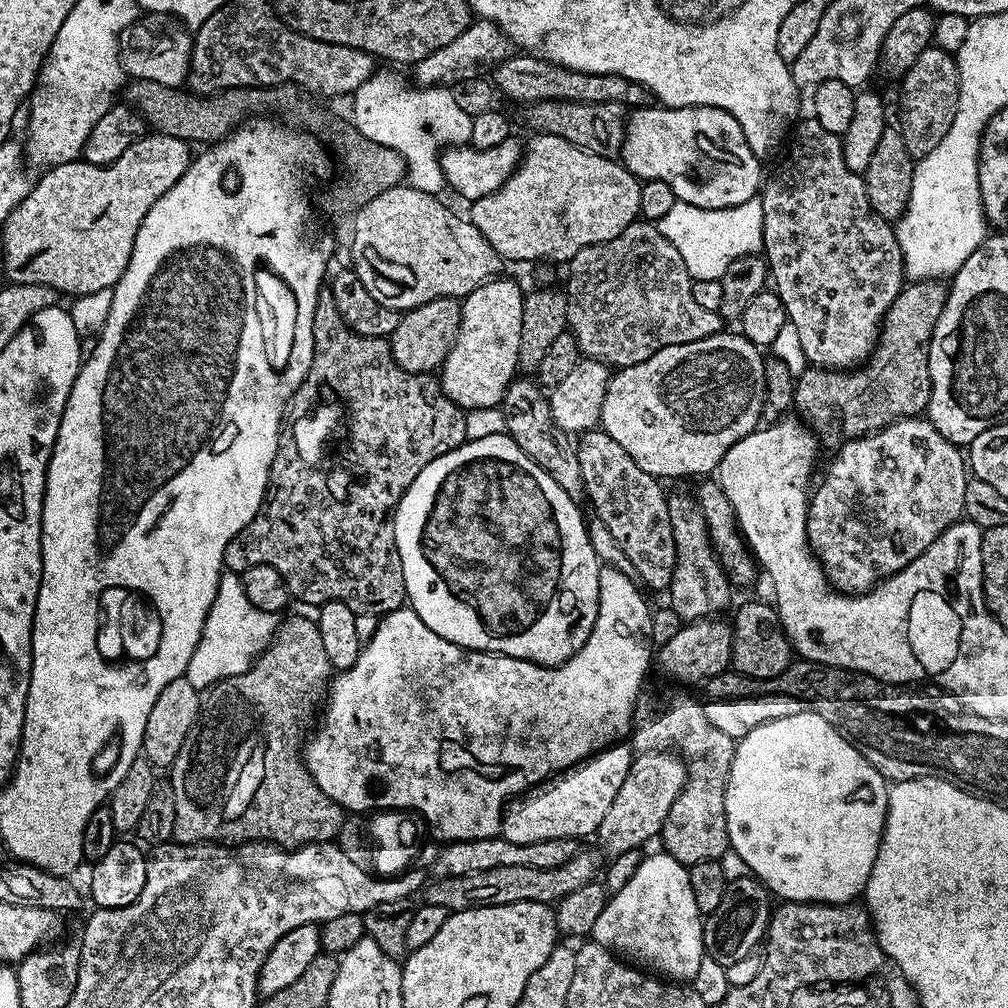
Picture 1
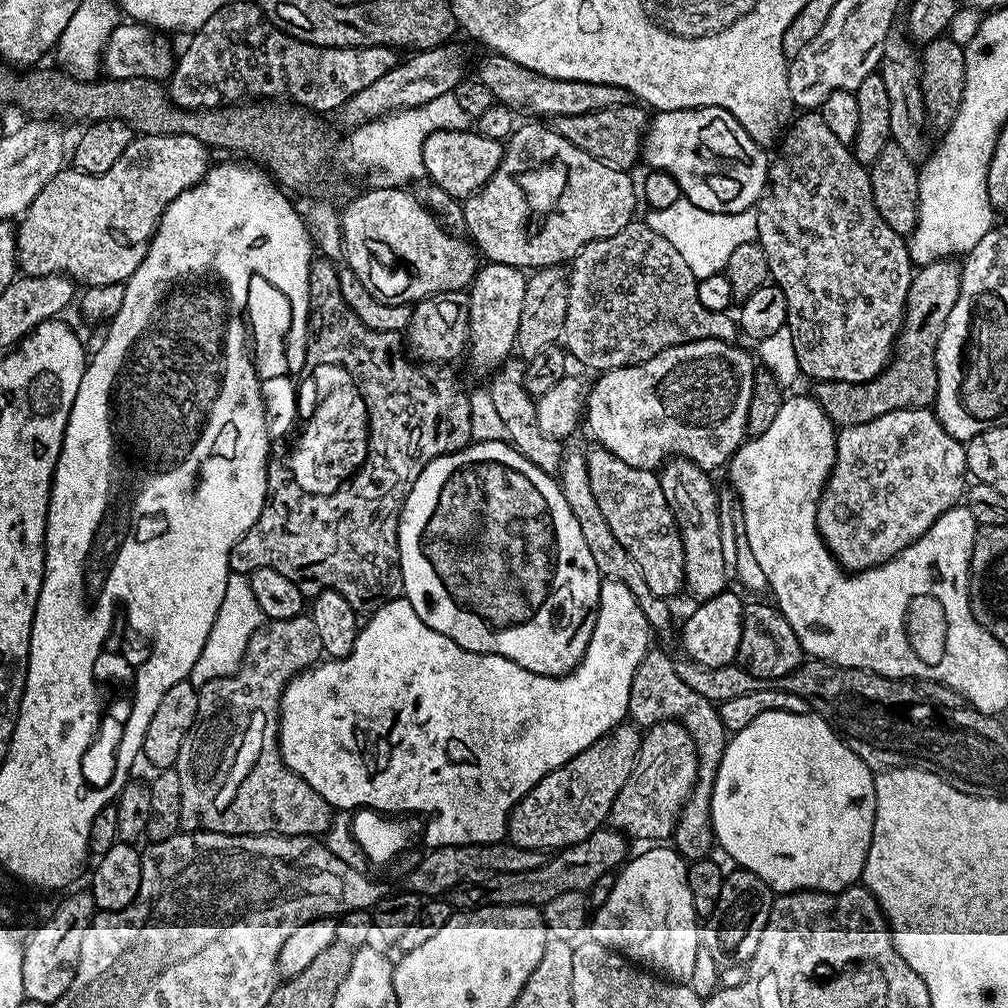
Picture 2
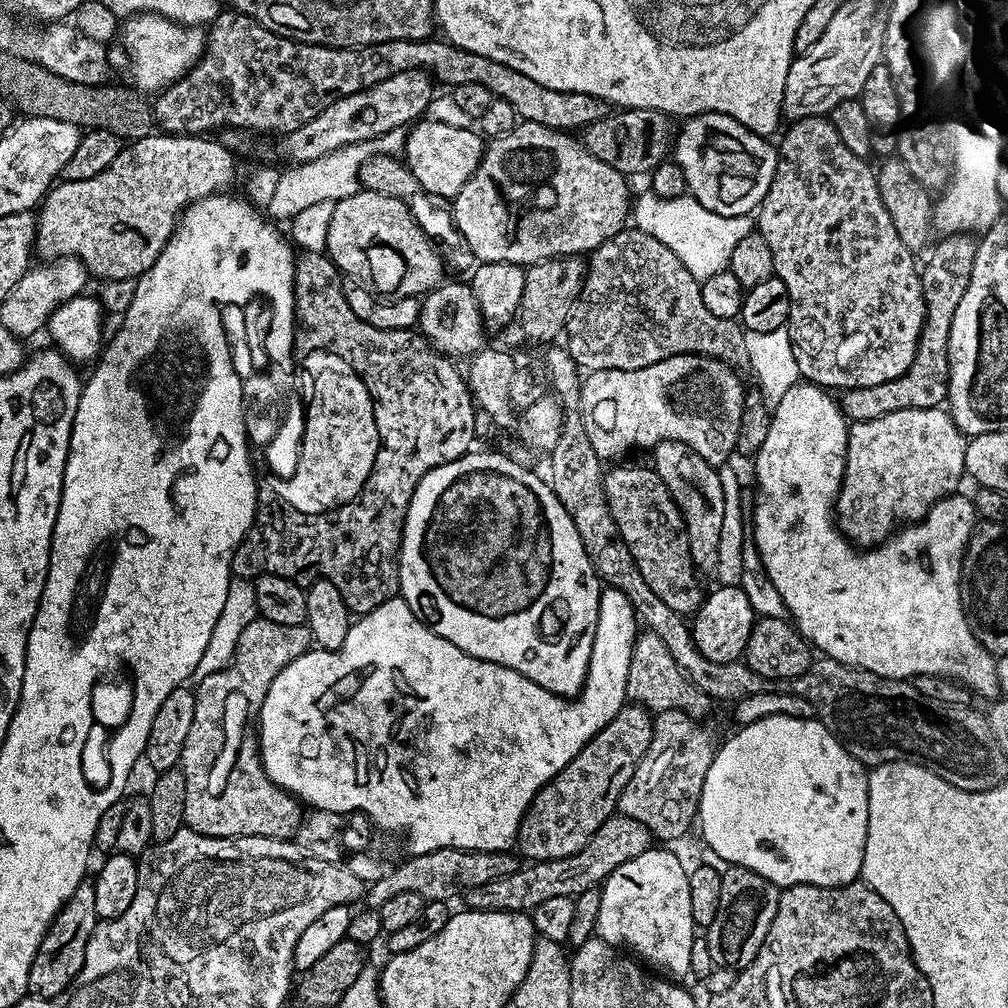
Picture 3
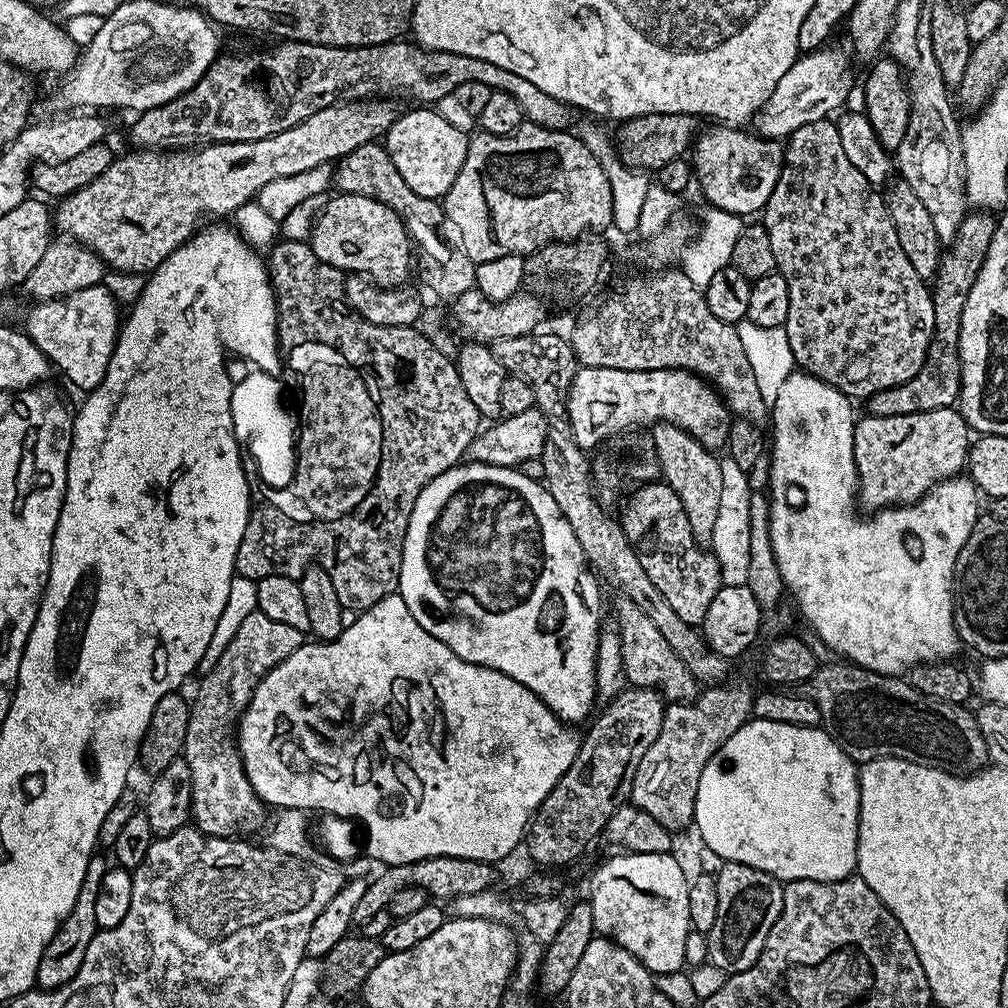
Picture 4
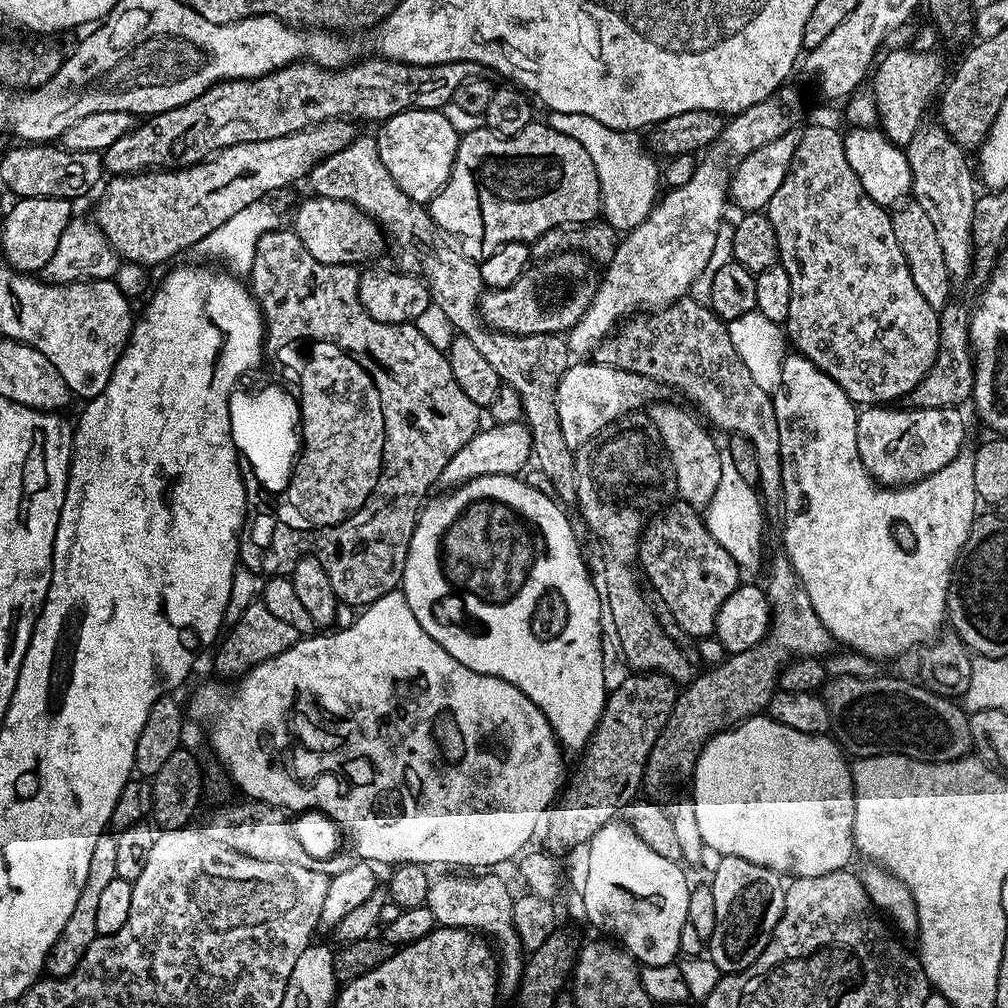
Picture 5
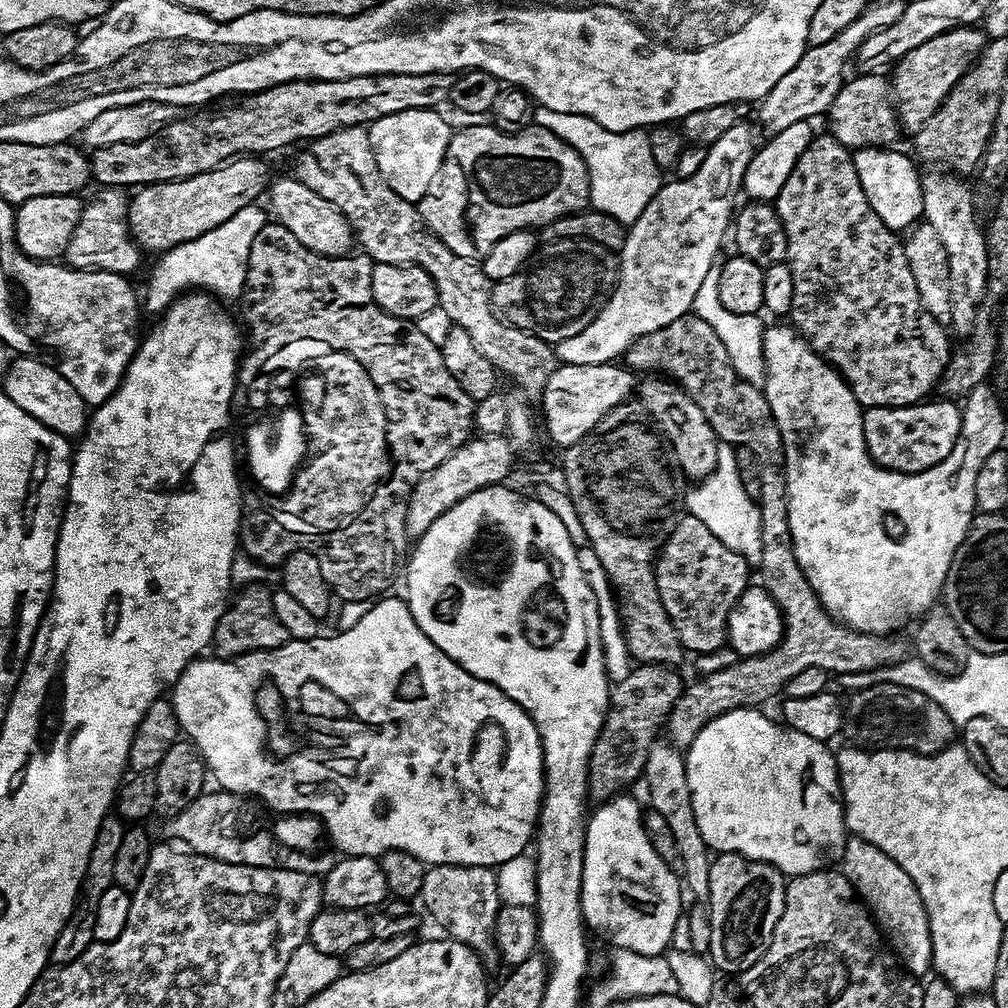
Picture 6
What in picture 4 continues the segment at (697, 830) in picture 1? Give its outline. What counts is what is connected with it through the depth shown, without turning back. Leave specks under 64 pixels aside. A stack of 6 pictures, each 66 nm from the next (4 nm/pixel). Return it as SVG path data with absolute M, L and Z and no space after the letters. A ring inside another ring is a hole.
M617 595L616 624L620 633L620 649L622 650L622 666L625 681L633 688L655 688L665 701L674 704L686 704L700 695L702 688L697 684L694 674L686 670L686 662L670 650L670 642L666 642L664 635L654 626L653 620L634 606L628 596Z

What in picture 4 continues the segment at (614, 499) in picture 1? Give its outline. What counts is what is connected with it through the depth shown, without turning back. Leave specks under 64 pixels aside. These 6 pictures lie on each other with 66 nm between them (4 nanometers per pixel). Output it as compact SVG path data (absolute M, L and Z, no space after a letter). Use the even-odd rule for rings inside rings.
M663 482L639 485L628 498L622 523L628 541L638 554L638 562L642 562L642 570L646 570L650 582L658 586L662 598L670 602L682 622L703 625L706 610L710 610L714 594L722 587L720 563L692 536L690 518L682 510L682 498Z

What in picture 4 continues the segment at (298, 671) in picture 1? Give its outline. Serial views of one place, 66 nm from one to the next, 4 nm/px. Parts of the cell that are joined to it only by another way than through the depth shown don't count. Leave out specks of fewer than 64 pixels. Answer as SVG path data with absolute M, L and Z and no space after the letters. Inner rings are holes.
M257 610L248 615L242 626L238 626L234 638L230 638L230 646L222 650L222 658L218 658L212 669L199 677L201 680L196 688L196 701L193 699L190 704L192 713L186 726L186 742L182 757L190 766L190 777L193 782L190 820L200 832L208 836L232 838L238 834L235 832L252 832L265 823L266 805L244 772L244 762L234 739L234 725L248 709L248 703L252 701L252 692L260 685L267 672L282 664L286 658L290 658L290 654L294 654L294 650L298 650L304 643L305 633L294 630L294 626L285 626L283 622L274 622L274 618L266 618L266 614Z

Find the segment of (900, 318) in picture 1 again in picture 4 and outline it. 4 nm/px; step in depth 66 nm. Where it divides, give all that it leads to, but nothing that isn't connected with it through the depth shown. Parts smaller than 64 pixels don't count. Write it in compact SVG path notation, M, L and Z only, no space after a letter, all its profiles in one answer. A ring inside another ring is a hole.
M972 210L965 215L964 221L958 226L958 234L952 239L951 244L943 249L940 265L930 284L934 302L934 334L928 352L924 355L924 365L920 367L918 374L914 374L914 378L910 378L910 382L902 382L902 386L894 386L890 390L882 390L867 397L867 411L871 415L918 414L939 408L950 408L959 401L958 334L962 326L962 310L966 306L970 286L974 286L978 270L986 258L986 250L990 250L990 238L994 238L996 222L997 217L988 210Z

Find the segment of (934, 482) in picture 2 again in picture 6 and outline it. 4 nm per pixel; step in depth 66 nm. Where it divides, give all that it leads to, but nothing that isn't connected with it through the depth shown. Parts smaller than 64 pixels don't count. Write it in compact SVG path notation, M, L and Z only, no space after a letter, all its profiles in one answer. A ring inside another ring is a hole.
M932 398L927 402L901 408L869 408L864 412L864 437L868 453L876 464L895 472L921 472L946 458L954 450L954 442L960 433L962 408L948 398Z

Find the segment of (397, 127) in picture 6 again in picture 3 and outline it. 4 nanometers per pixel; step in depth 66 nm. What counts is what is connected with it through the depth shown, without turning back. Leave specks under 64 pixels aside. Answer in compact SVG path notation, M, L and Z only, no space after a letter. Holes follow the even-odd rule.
M424 118L407 129L402 156L414 178L428 195L454 198L458 190L466 186L470 174L474 174L474 170L479 166L485 147L479 131L446 126L446 122Z

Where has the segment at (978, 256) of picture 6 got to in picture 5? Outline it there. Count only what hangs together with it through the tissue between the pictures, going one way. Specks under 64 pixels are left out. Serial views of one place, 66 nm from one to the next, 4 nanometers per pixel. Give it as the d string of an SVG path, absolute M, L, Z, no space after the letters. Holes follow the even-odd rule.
M936 122L921 124L914 138L910 138L906 151L912 175L911 195L914 202L926 210L938 234L948 275L952 278L967 277L972 270L972 219L978 195L978 180L973 165L972 168L968 165L965 151Z

